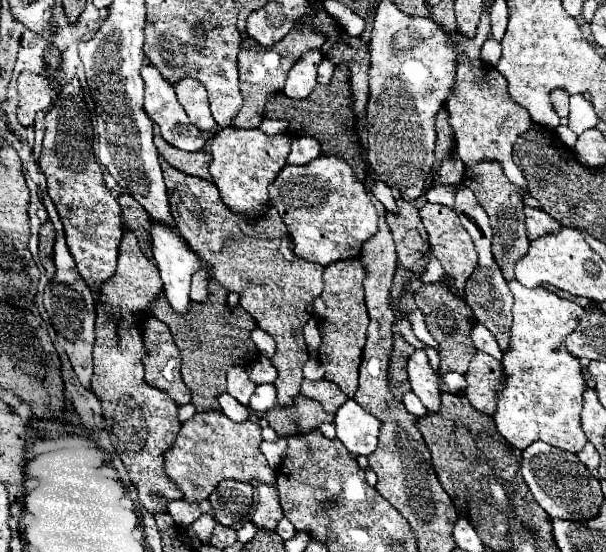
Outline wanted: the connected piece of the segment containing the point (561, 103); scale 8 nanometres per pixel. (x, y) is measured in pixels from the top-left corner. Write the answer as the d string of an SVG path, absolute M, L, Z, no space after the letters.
M561 89L553 91L551 93L551 103L553 103L553 109L559 117L567 117L569 115L569 95Z

